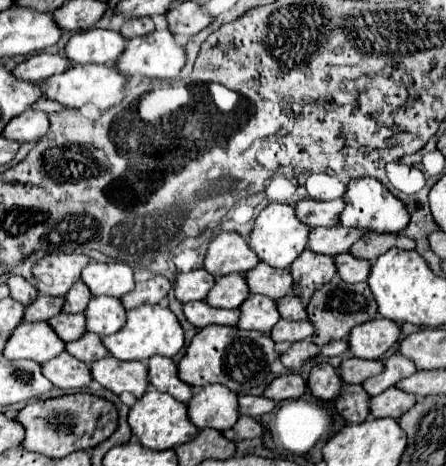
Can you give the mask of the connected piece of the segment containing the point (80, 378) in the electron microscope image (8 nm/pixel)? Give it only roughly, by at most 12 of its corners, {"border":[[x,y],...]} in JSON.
{"border":[[69,353],[41,365],[59,389],[81,389],[91,381],[89,367]]}

